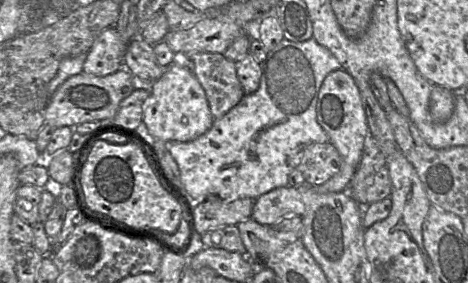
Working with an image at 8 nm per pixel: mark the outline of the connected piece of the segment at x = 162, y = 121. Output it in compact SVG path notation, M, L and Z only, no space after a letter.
M179 57L179 61L167 67L165 73L154 82L144 102L142 132L164 142L189 142L205 134L213 121L204 89L190 67Z

